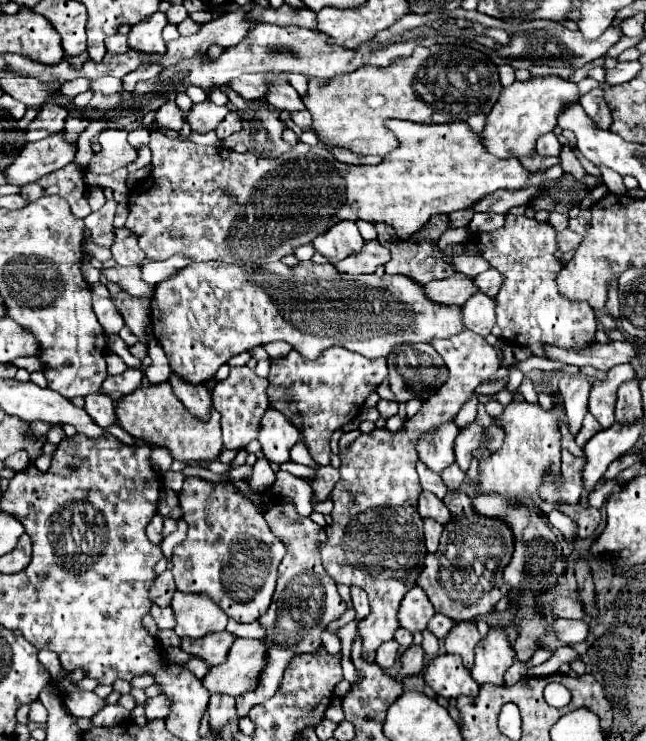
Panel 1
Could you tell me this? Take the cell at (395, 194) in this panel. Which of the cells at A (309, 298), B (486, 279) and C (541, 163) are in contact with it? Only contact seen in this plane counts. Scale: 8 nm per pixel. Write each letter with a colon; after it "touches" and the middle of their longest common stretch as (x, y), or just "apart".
A: touches (236, 262)
B: apart
C: touches (524, 167)

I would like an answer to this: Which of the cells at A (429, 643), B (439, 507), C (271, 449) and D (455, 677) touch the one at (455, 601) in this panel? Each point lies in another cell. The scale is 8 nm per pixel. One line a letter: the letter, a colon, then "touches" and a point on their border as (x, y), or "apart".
A: apart
B: touches (450, 519)
C: apart
D: apart

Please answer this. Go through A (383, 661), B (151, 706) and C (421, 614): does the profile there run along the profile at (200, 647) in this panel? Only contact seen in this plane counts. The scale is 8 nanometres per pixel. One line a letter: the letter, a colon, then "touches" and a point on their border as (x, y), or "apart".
A: apart
B: apart
C: apart

